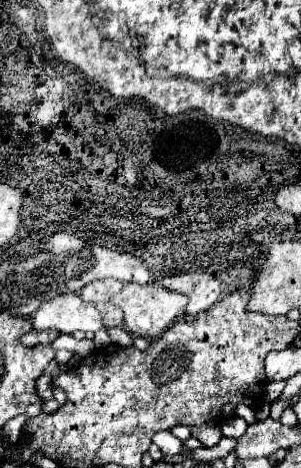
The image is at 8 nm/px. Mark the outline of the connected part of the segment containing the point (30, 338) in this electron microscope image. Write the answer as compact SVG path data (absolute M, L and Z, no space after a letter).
M48 329L48 331L30 331L30 333L26 333L22 337L22 343L28 345L28 347L46 345L46 343L52 343L56 337L58 337L58 331L54 331L54 329Z

